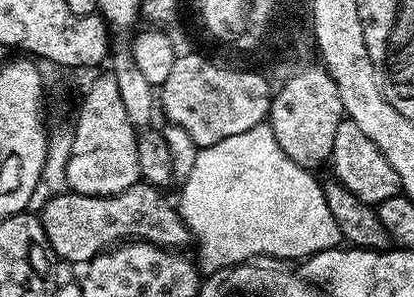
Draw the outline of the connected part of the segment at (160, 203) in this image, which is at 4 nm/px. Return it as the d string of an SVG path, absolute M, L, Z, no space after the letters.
M137 183L129 190L125 190L116 196L86 196L70 190L64 190L57 196L47 196L41 219L45 226L45 234L49 238L49 246L55 252L60 261L68 260L71 264L86 266L90 264L94 256L114 248L120 242L146 242L156 244L159 248L183 250L188 243L192 243L191 231L187 223L179 215L179 209L174 203L166 200L164 193L152 184Z

